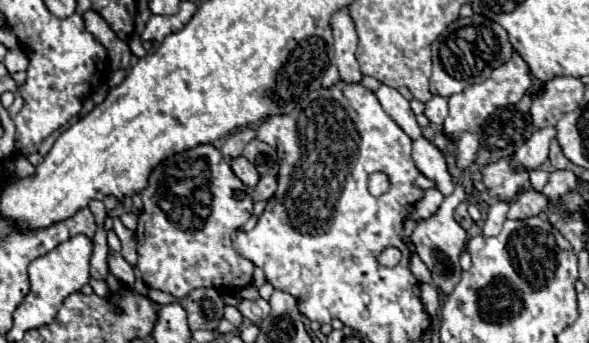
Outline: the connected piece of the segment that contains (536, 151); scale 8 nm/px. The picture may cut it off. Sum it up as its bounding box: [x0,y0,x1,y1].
[513,128,555,170]

